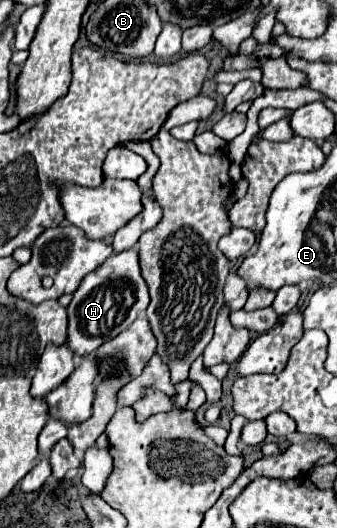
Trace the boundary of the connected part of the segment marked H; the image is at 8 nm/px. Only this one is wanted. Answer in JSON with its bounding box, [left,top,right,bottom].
[68,249,148,345]

